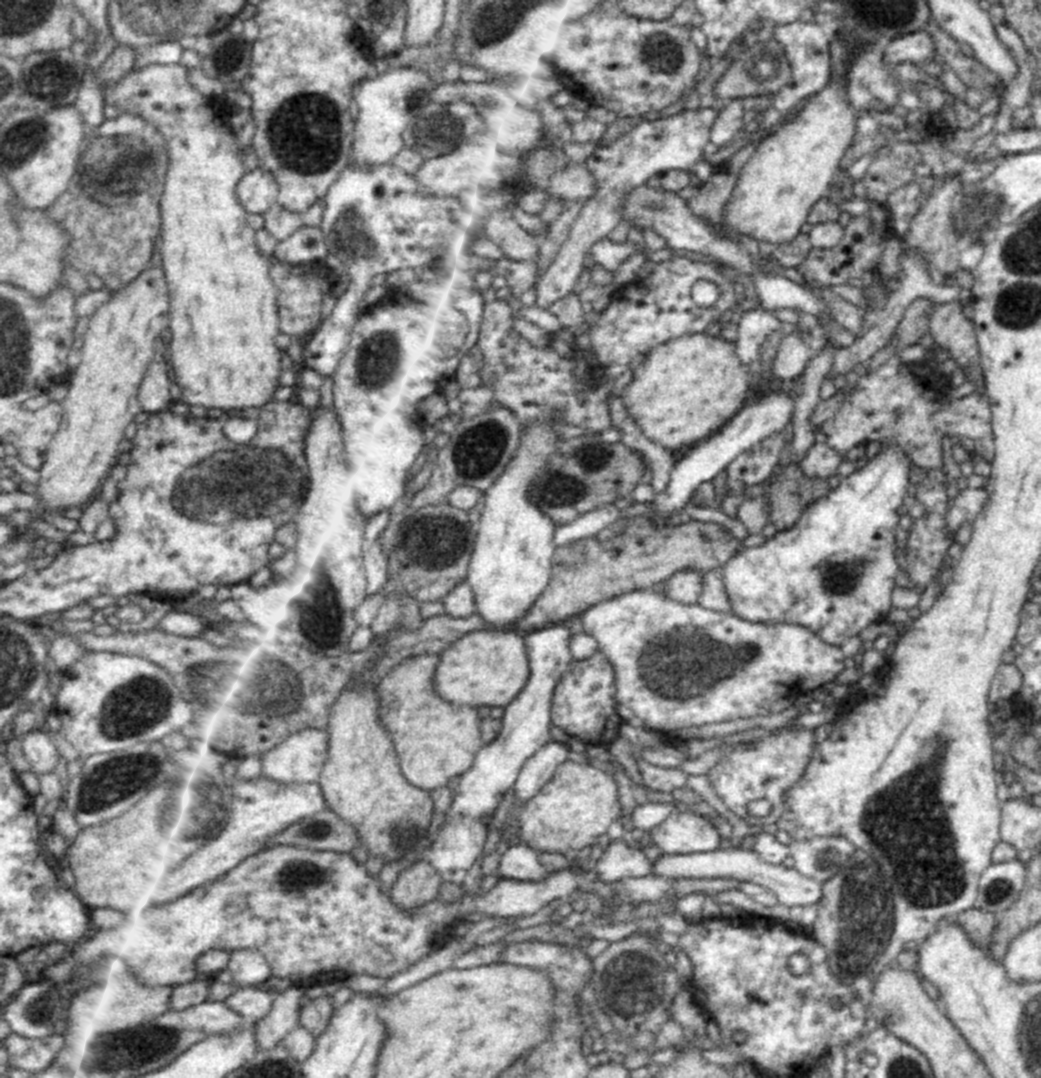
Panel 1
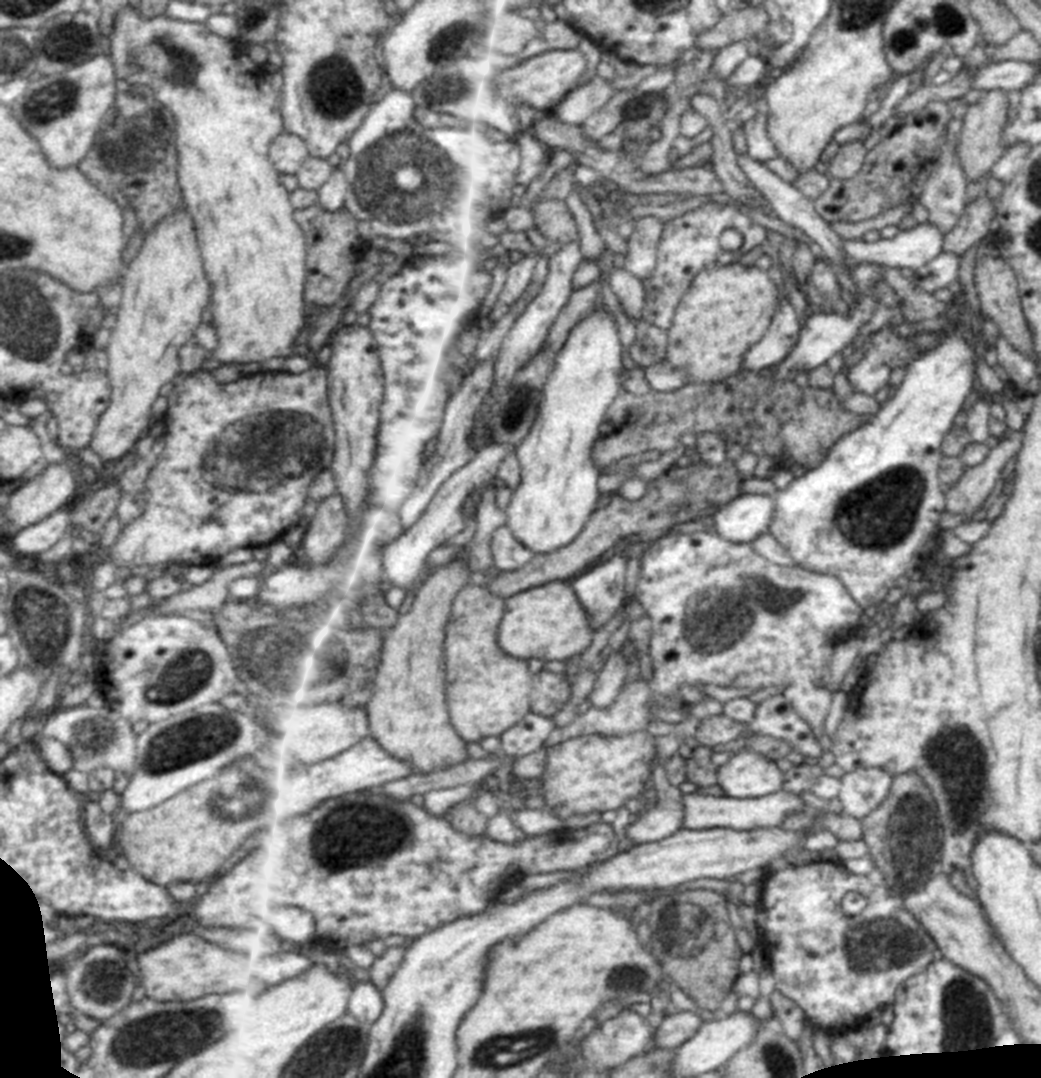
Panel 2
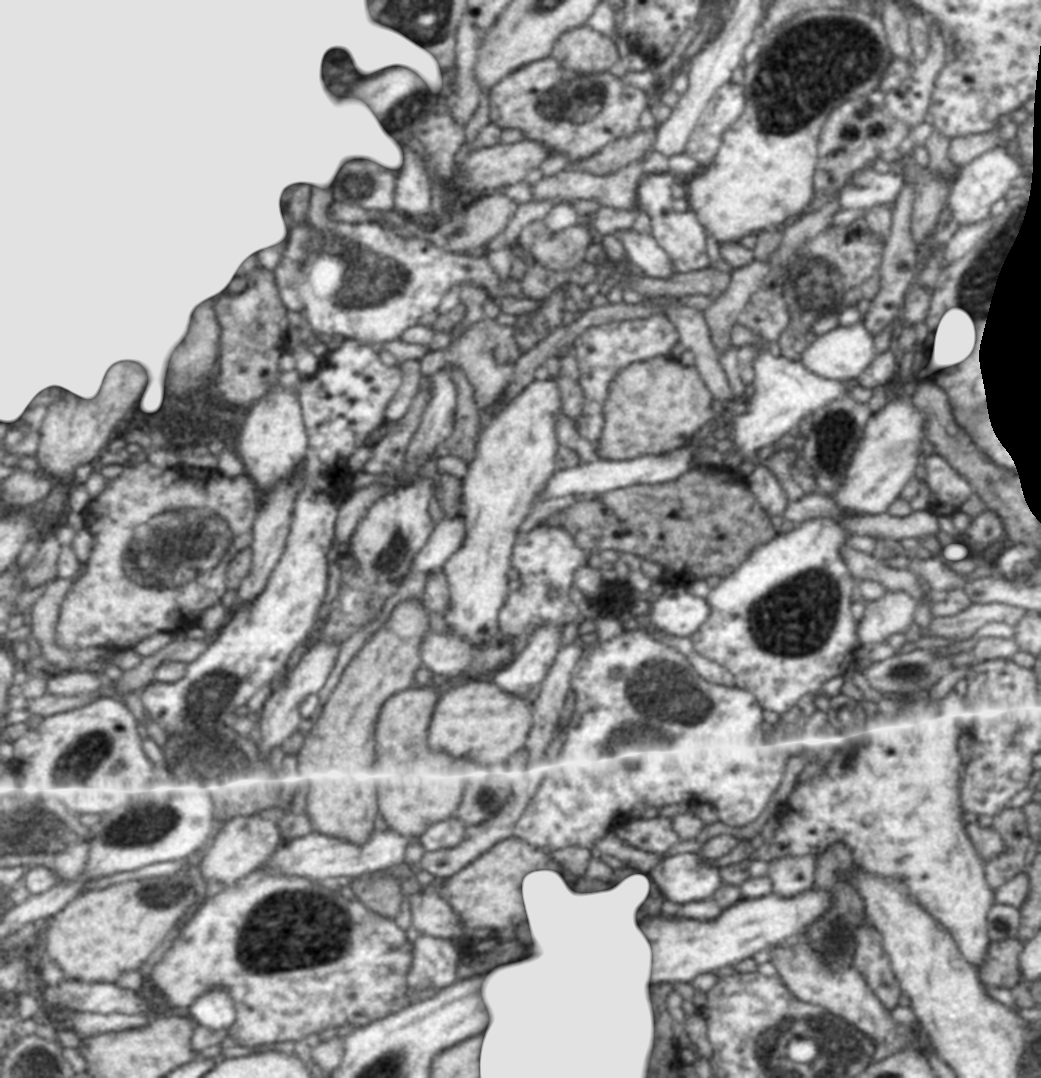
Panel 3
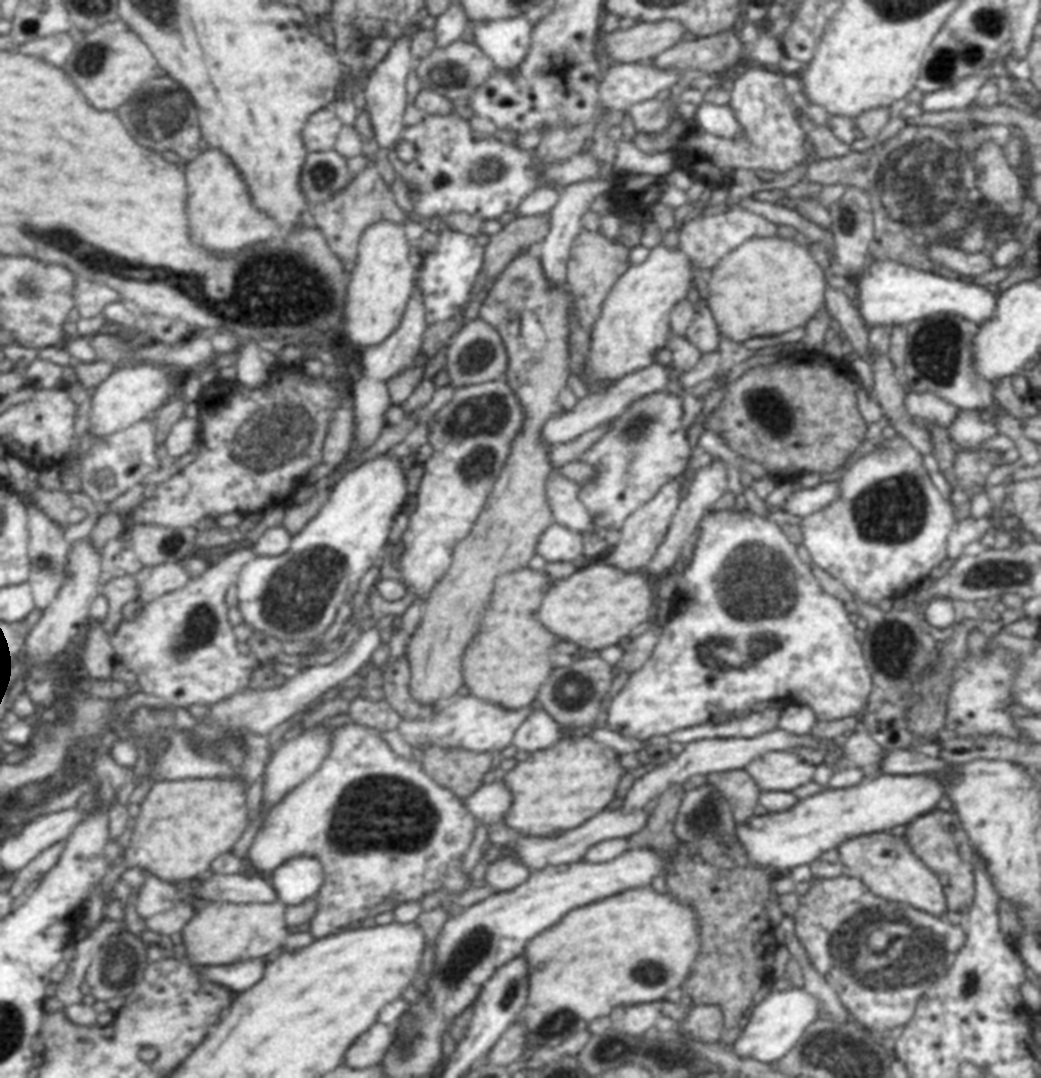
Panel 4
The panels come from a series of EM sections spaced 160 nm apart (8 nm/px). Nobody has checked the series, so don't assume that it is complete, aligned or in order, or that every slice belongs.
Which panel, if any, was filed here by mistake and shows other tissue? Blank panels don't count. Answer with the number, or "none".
none

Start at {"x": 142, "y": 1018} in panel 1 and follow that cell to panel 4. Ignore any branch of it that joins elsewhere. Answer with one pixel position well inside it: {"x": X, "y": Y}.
{"x": 220, "y": 933}

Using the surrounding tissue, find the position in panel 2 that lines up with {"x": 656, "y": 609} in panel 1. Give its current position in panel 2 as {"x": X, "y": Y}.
{"x": 698, "y": 556}

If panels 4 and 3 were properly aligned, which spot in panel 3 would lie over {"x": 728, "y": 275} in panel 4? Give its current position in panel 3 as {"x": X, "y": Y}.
{"x": 622, "y": 382}

